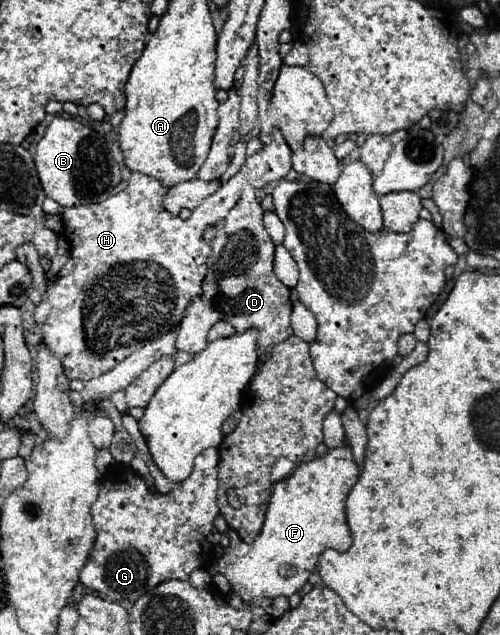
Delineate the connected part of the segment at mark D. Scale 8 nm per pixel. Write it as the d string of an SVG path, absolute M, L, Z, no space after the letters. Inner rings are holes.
M242 183L242 193L238 197L238 203L230 209L230 213L224 219L224 225L218 229L218 235L212 241L212 255L208 261L208 275L202 281L202 293L190 301L190 305L186 307L184 319L180 321L180 325L176 329L178 331L178 339L176 339L178 349L188 351L188 353L200 353L208 345L206 335L208 335L210 327L220 319L234 325L236 333L244 333L250 327L260 329L260 337L258 337L260 347L268 347L272 343L288 339L288 335L290 335L290 309L292 309L290 289L286 285L282 285L272 271L276 245L272 243L270 235L266 233L262 217L264 217L264 211L254 197L252 183Z

